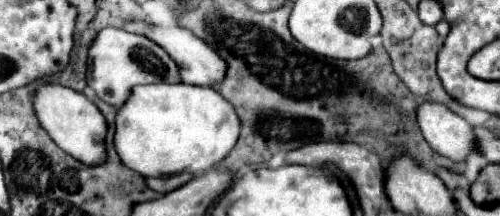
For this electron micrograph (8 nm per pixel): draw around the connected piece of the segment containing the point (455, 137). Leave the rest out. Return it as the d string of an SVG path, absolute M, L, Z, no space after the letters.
M420 101L418 109L416 109L416 117L418 117L418 125L420 125L424 139L440 155L444 155L452 161L464 161L468 157L468 153L476 151L476 133L472 129L472 125L466 119L462 119L460 115L456 115L454 111L450 111L446 105L434 103L434 101Z

